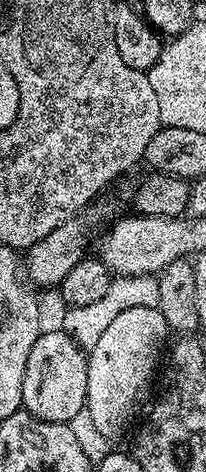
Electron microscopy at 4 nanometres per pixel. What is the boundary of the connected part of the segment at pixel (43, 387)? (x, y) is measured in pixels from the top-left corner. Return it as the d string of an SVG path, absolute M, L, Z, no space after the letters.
M45 329L34 340L34 348L30 348L30 360L26 360L26 376L22 384L22 407L29 414L47 422L75 423L75 418L85 413L88 401L86 400L86 370L88 356L86 351L76 343L63 329Z

